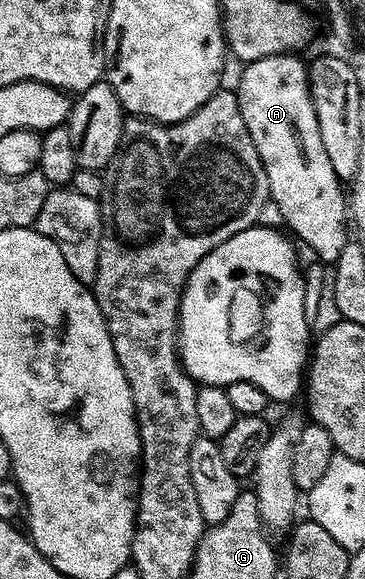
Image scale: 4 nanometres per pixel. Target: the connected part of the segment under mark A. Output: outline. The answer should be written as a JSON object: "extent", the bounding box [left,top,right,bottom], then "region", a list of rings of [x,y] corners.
{"extent":[237,53,349,265],"region":[[[288,53],[246,64],[242,68],[243,76],[239,79],[237,94],[241,117],[245,117],[245,129],[249,129],[253,145],[257,145],[257,153],[269,181],[270,202],[281,209],[286,230],[300,244],[303,242],[320,259],[316,259],[320,264],[334,265],[337,257],[341,257],[341,249],[345,249],[349,241],[349,203],[345,198],[344,184],[337,173],[333,173],[333,164],[329,162],[325,148],[321,146],[321,129],[317,125],[317,113],[311,100],[311,85],[307,80],[308,64],[302,63],[299,58],[298,54]]]}

